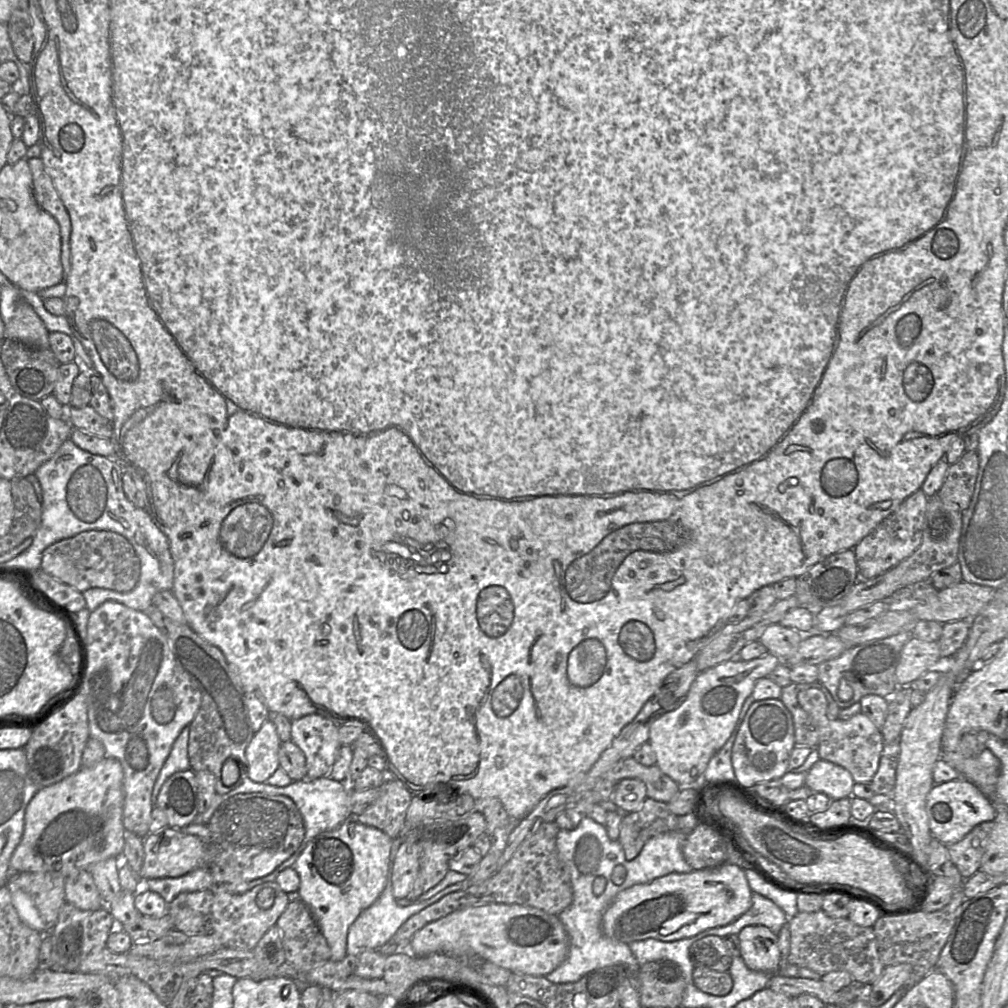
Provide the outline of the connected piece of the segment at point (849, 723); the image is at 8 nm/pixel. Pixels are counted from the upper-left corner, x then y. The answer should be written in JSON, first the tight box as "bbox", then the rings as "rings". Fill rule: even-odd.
{"bbox":[798,688,884,783],"rings":[[[816,688],[804,689],[798,694],[798,702],[815,721],[819,733],[817,751],[820,759],[837,764],[850,772],[855,783],[870,783],[879,767],[884,749],[881,729],[863,713],[849,719],[829,720],[827,718],[827,700],[822,691]]]}

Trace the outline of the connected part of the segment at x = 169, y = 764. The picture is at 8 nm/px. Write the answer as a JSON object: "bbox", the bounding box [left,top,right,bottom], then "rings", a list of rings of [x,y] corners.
{"bbox":[151,726,190,804],"rings":[[[189,726],[184,727],[177,739],[173,743],[171,751],[161,768],[159,775],[153,786],[151,799],[155,804],[157,796],[164,782],[174,773],[190,770],[190,763],[188,757],[188,742],[189,742]]]}

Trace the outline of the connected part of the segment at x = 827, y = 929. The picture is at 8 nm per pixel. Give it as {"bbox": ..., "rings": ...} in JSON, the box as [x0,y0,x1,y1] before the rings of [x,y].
{"bbox":[788,911,885,985],"rings":[[[824,911],[797,912],[788,920],[790,951],[788,963],[799,968],[808,968],[819,975],[832,971],[846,971],[854,983],[872,985],[885,967],[880,960],[877,942],[872,927],[861,927],[848,918],[832,918]]]}

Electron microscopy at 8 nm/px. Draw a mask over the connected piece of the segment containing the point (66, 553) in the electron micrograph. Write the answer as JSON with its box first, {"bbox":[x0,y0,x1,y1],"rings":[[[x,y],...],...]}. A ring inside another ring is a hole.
{"bbox":[40,530,140,593],"rings":[[[89,530],[47,547],[40,570],[81,593],[90,588],[126,593],[139,580],[140,563],[133,546],[124,536],[113,531]]]}

